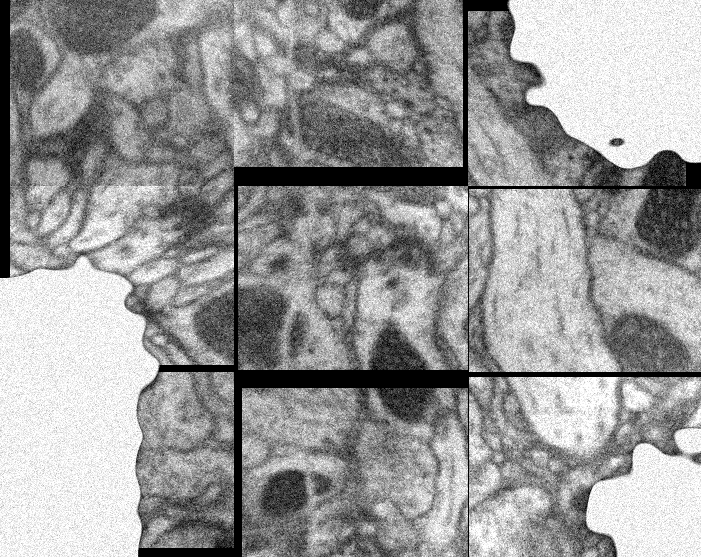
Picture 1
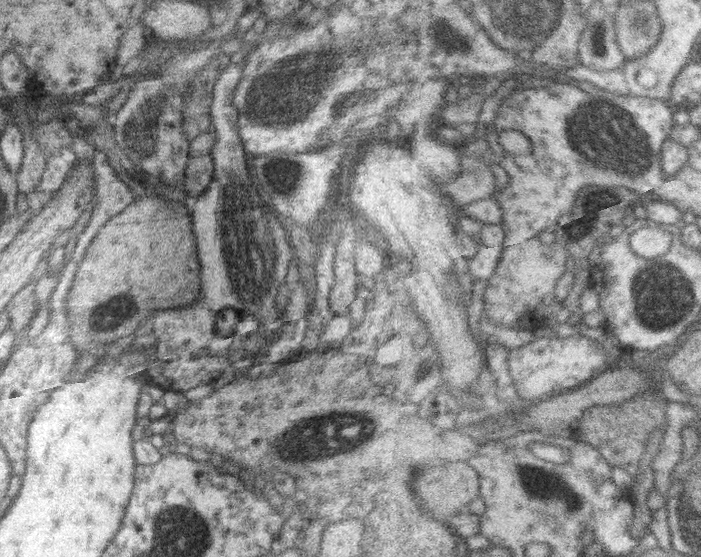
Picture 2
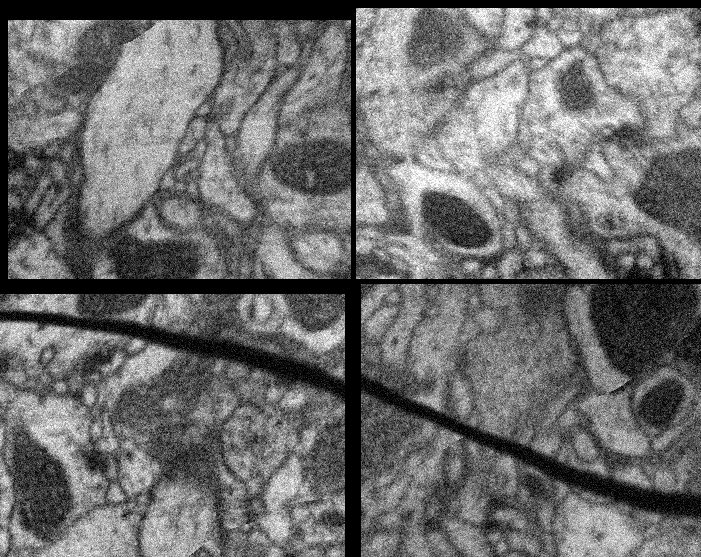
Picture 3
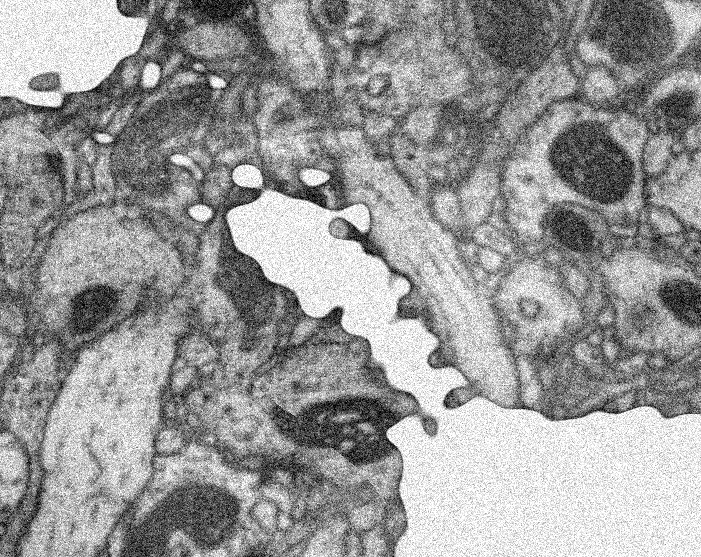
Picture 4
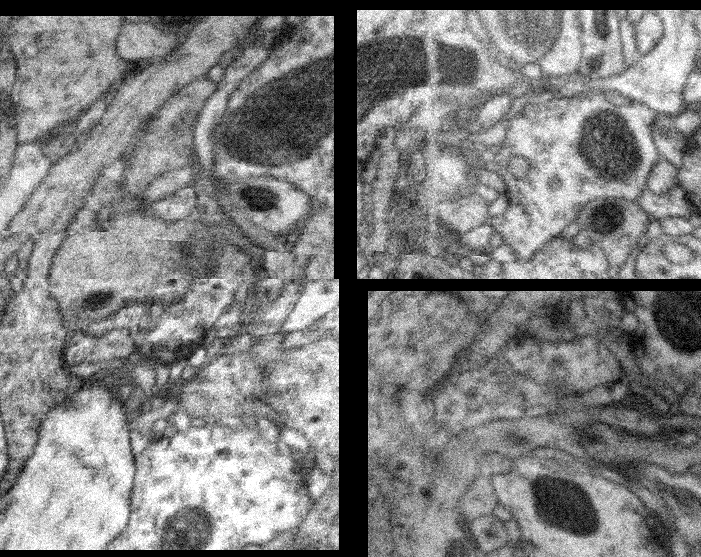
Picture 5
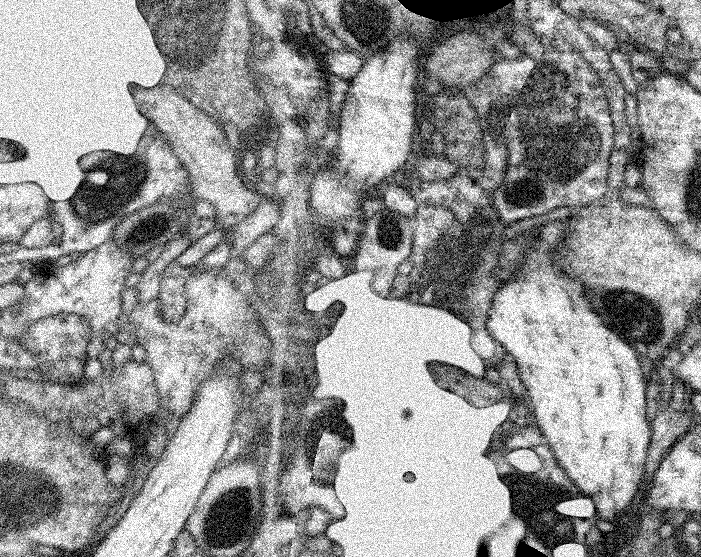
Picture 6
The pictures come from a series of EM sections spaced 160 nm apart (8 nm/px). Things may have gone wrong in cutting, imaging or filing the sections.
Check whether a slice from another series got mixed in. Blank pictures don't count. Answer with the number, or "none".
none

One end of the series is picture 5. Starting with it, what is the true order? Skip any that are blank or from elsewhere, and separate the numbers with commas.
5, 2, 4, 6, 3, 1

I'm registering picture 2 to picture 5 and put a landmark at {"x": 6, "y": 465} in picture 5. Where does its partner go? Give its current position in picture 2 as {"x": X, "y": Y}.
{"x": 5, "y": 473}

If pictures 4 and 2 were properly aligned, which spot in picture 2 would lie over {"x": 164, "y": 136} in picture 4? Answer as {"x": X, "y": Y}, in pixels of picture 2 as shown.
{"x": 162, "y": 117}

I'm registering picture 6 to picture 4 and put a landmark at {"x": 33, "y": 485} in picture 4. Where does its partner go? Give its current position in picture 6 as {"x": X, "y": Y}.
{"x": 659, "y": 470}

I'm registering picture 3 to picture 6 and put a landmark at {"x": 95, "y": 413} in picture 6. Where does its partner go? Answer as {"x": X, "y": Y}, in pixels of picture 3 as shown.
{"x": 601, "y": 112}

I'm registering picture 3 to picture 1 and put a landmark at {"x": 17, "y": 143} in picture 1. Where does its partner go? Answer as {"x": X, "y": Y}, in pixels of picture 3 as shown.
{"x": 666, "y": 459}

